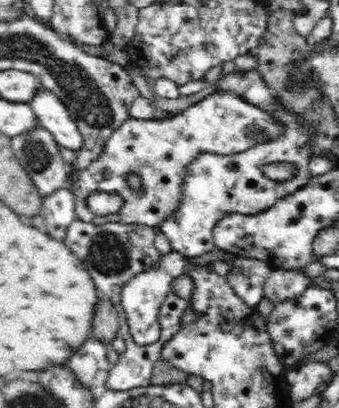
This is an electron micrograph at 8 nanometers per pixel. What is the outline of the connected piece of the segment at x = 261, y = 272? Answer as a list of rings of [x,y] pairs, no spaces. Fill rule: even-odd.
[[[236,257],[232,262],[232,272],[226,277],[240,302],[257,307],[265,296],[265,282],[272,268],[260,260]]]

